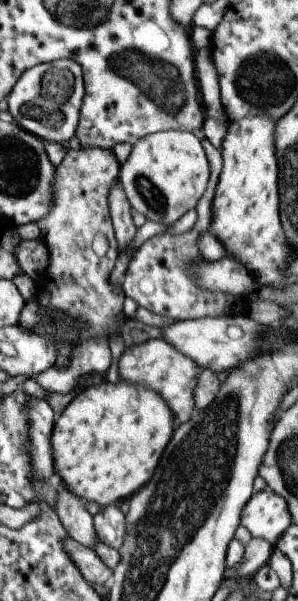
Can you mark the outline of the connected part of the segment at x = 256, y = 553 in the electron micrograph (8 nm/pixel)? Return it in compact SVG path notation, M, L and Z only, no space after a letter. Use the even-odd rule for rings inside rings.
M251 539L244 546L244 553L237 568L225 567L222 580L239 576L241 579L251 578L260 566L268 562L273 546L263 539Z

